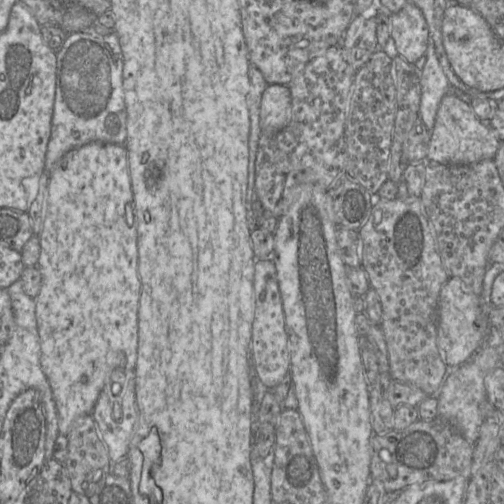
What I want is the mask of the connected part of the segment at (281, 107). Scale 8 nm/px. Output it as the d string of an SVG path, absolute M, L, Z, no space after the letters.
M270 84L261 98L260 126L264 133L275 133L289 123L291 95L288 85Z

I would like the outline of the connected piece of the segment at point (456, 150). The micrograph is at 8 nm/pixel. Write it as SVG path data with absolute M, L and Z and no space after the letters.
M452 92L443 96L431 131L427 159L440 164L472 164L494 158L500 139L487 122L481 121L471 106Z

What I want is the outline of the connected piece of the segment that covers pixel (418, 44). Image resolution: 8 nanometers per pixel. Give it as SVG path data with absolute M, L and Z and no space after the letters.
M412 2L390 16L390 36L398 55L415 63L427 50L429 27L422 11Z

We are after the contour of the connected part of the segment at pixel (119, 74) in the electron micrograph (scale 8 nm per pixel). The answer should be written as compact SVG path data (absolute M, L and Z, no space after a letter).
M93 29L68 34L56 59L56 91L45 158L48 176L70 150L92 142L124 145L127 136L123 55L117 34L103 36Z

